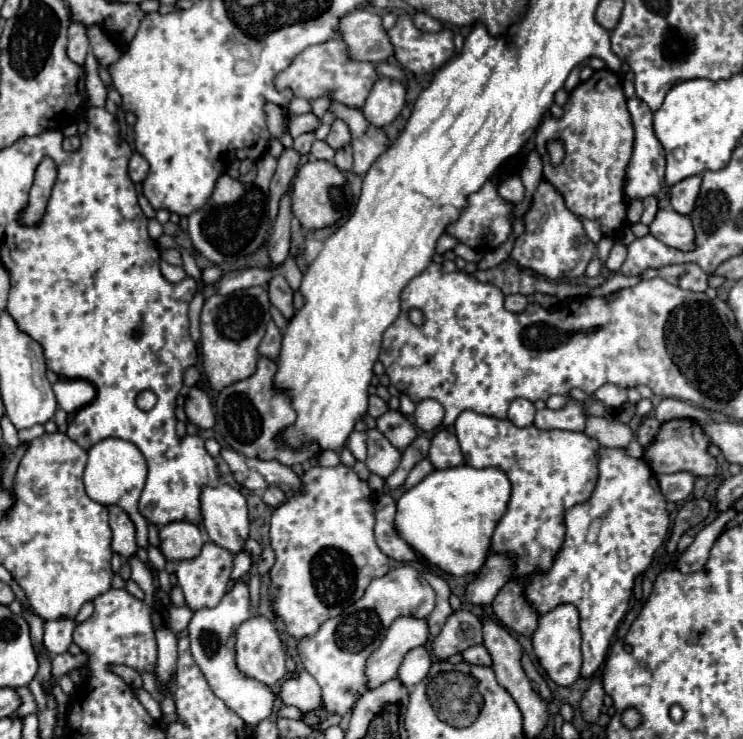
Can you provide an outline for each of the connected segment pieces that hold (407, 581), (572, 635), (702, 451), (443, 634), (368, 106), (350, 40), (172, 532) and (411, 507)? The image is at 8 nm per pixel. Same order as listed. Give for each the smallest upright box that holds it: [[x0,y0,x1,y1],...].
[[298,565,436,715],[532,605,582,687],[644,419,718,477],[432,609,482,661],[362,77,406,127],[340,9,394,63],[160,521,204,561],[396,465,510,575]]

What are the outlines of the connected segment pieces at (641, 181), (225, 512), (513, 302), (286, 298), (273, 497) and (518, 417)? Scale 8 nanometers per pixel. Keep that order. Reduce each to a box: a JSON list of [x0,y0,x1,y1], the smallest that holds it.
[[626,97,670,209],[200,483,248,553],[504,295,528,313],[268,275,294,321],[262,487,286,507],[508,399,536,427]]

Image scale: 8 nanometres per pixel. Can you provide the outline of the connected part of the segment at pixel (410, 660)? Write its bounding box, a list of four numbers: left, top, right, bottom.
[398,647,432,689]

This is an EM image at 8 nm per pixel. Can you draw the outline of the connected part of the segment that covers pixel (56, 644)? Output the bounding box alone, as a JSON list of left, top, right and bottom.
[44,619,74,655]

